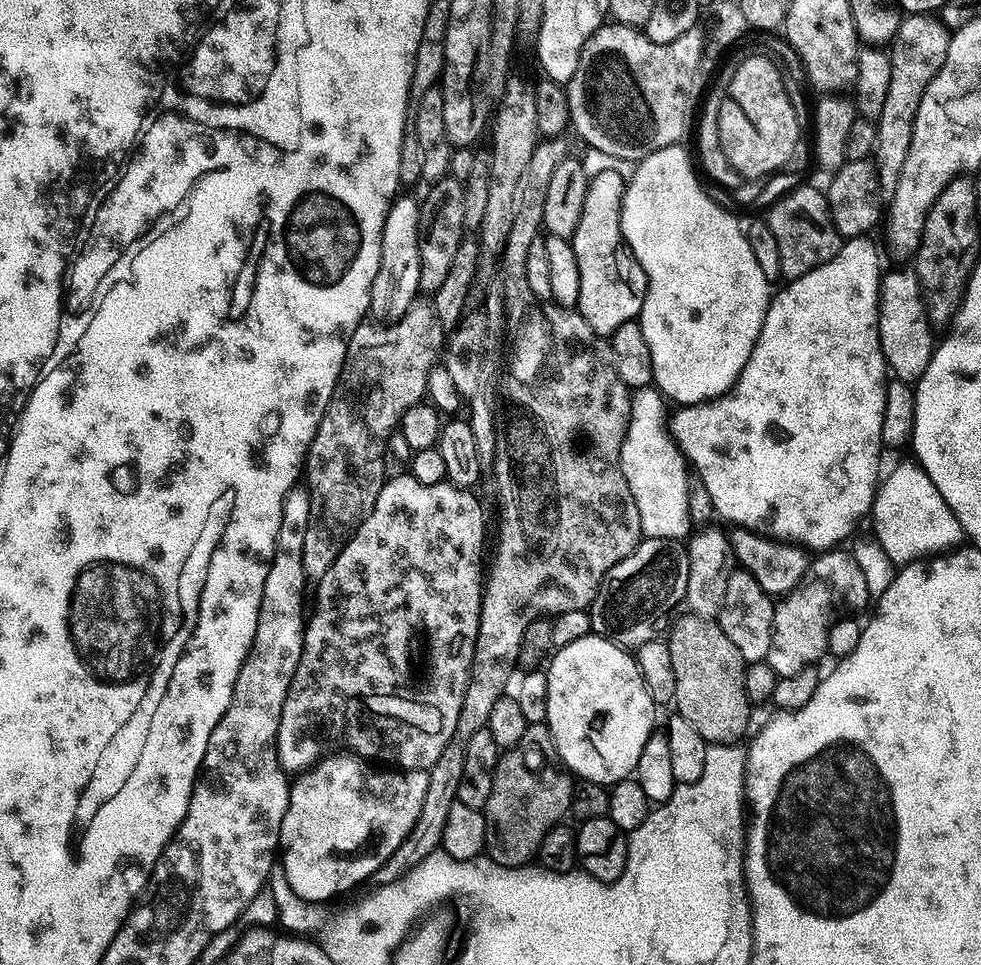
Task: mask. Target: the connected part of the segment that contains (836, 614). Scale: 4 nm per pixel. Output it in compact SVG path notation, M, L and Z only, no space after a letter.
M825 550L815 557L809 563L804 572L804 577L791 588L789 592L784 593L775 601L773 610L773 632L770 638L770 648L767 656L767 664L773 668L777 677L798 674L798 670L811 668L817 662L816 660L825 659L828 651L828 635L830 626L841 618L851 617L853 614L860 614L867 606L870 594L866 590L866 578L862 575L862 566L854 562L851 551L848 550Z

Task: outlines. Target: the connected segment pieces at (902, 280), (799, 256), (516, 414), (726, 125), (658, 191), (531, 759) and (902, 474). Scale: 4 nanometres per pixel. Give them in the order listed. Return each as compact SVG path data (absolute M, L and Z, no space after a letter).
M915 269L887 271L880 281L879 344L885 365L895 379L911 384L920 380L934 351L930 331Z
M799 186L785 193L777 202L767 209L766 221L770 233L778 242L778 262L781 263L780 275L785 281L798 278L822 262L830 262L840 253L842 237L834 226L828 209L828 198L823 191L816 188Z
M564 138L541 139L534 154L530 154L530 162L516 187L514 226L510 226L510 234L498 261L498 287L504 302L504 344L508 349L504 352L504 373L494 391L496 441L490 467L492 480L496 483L496 512L500 517L496 520L496 553L493 556L491 553L486 579L482 584L478 638L466 694L462 698L462 710L458 710L458 726L454 726L454 734L446 750L438 754L438 762L427 769L426 795L422 801L422 811L418 813L418 822L414 822L414 830L402 838L402 846L398 846L398 850L394 850L394 854L390 854L390 858L386 858L384 865L376 872L376 884L389 884L404 876L418 862L422 862L426 854L440 848L442 830L446 830L446 817L450 814L450 806L454 806L456 801L458 785L462 783L466 742L470 742L470 737L478 734L478 730L488 726L494 702L509 691L510 681L518 668L522 634L526 626L541 618L558 617L566 610L591 608L592 600L608 571L630 555L642 539L638 506L634 506L634 494L630 494L630 486L620 465L622 442L630 422L632 392L624 385L622 378L618 378L612 345L586 326L579 311L545 303L538 299L534 290L530 290L530 282L526 282L526 254L530 245L541 235L546 190L550 187L554 166L569 155L570 148L566 141Z
M745 55L744 61L730 78L730 86L724 91L718 114L718 130L722 138L722 150L730 158L730 166L748 180L768 178L785 167L794 154L796 144L801 143L802 123L796 119L784 88L785 73L781 65L768 56Z
M683 143L671 144L666 146L662 150L654 150L649 156L645 156L643 160L639 161L638 166L634 170L633 178L627 181L626 187L624 189L624 201L622 202L622 210L620 211L620 221L622 222L622 234L624 235L624 242L628 251L634 254L634 258L642 266L642 270L646 274L648 279L648 289L646 290L646 298L642 302L642 310L639 314L639 322L642 326L642 335L646 337L646 346L650 346L650 362L652 363L652 379L654 381L655 387L659 388L660 395L667 398L669 401L673 400L673 405L683 406L685 404L702 404L710 400L715 400L716 397L722 395L723 392L728 392L731 390L732 385L736 383L736 380L742 374L742 370L746 366L746 362L750 358L750 354L754 350L754 346L758 342L758 334L762 334L762 322L766 322L766 310L768 309L768 304L771 302L774 295L773 285L768 281L765 274L762 274L762 269L758 266L758 261L754 258L754 253L750 250L750 243L747 242L747 234L745 232L745 225L739 224L726 209L720 204L715 204L710 197L704 193L704 188L702 185L696 181L696 176L698 177L697 169L694 167L693 157L690 155L688 157L688 152L684 149L685 145Z
M547 723L530 724L526 734L522 734L513 748L501 751L500 761L494 770L494 790L490 790L490 798L482 809L486 822L486 855L494 862L511 868L525 867L537 859L542 838L569 815L572 806L572 786L574 780L560 763L560 756L552 741Z
M919 463L900 464L892 473L881 479L872 503L870 521L874 538L890 554L897 566L912 564L915 560L927 560L949 550L961 547L965 539L958 518L946 506L938 486L930 482L926 470Z

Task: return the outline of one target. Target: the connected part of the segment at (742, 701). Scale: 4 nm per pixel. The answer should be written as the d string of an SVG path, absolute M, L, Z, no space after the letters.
M680 614L675 617L674 623L667 633L666 643L670 650L670 658L674 665L674 682L676 683L675 711L709 745L734 744L743 741L744 731L752 720L754 705L748 700L746 694L746 682L744 681L745 660L737 646L723 633L715 619L706 616L694 616Z

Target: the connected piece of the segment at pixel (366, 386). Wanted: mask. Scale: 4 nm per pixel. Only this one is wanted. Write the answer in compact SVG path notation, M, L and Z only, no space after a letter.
M428 302L412 304L395 324L381 326L376 322L365 322L354 330L336 389L314 434L314 442L308 447L306 487L310 494L310 522L306 526L306 546L302 546L302 566L309 581L318 582L326 570L334 566L334 558L338 558L338 554L348 545L356 527L368 517L370 510L374 510L374 502L378 502L378 494L386 479L384 447L392 432L394 436L397 431L402 414L425 399L427 374L437 363L445 340L446 330L438 322L436 311Z

